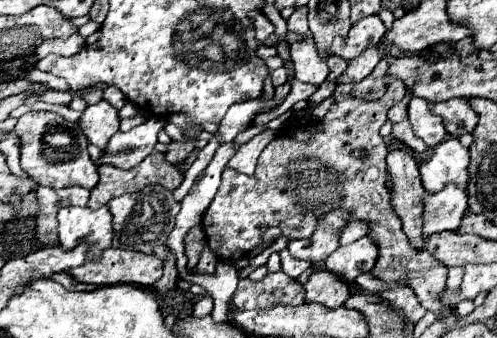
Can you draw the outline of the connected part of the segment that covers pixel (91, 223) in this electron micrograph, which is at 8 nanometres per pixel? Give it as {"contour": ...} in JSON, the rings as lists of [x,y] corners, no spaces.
{"contour":[[[65,207],[57,215],[59,219],[59,245],[71,251],[79,243],[89,243],[89,255],[85,261],[101,259],[101,251],[111,247],[113,227],[107,207],[91,211],[89,207]]]}

